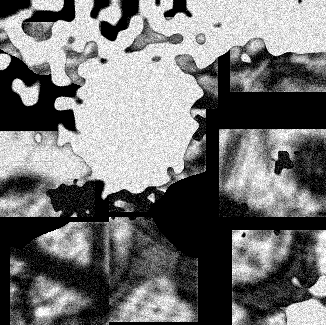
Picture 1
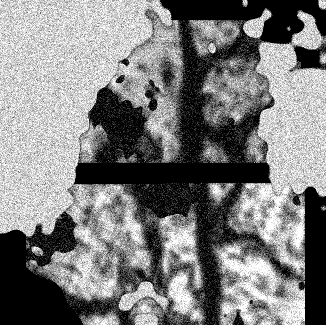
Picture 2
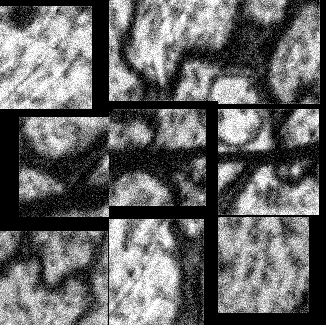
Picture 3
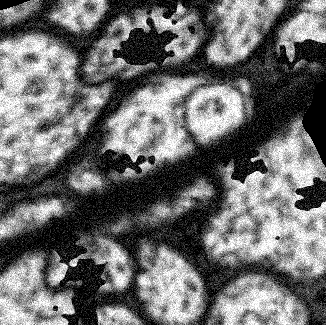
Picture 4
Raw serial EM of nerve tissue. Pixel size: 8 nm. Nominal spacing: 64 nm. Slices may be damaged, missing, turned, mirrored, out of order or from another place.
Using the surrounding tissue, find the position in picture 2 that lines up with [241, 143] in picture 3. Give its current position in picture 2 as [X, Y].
[170, 284]

